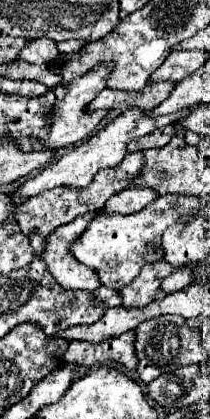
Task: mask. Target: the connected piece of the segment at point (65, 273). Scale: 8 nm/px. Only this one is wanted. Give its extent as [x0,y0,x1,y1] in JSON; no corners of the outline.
[42,214,100,290]

